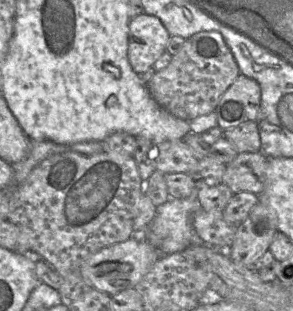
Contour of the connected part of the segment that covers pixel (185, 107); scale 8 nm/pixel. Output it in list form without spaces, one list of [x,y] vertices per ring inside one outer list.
[[[200,31],[185,40],[166,68],[155,72],[147,89],[160,107],[172,116],[190,123],[197,117],[214,112],[223,94],[239,75],[239,67],[222,35],[216,31]]]

